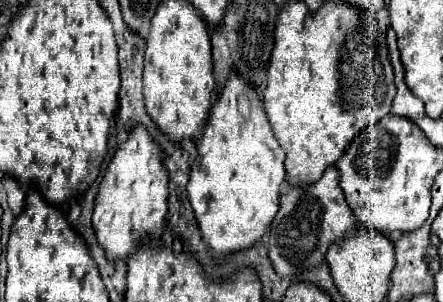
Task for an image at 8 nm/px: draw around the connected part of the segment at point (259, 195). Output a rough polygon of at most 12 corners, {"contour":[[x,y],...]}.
{"contour":[[232,72],[188,198],[214,260],[262,240],[284,150]]}

